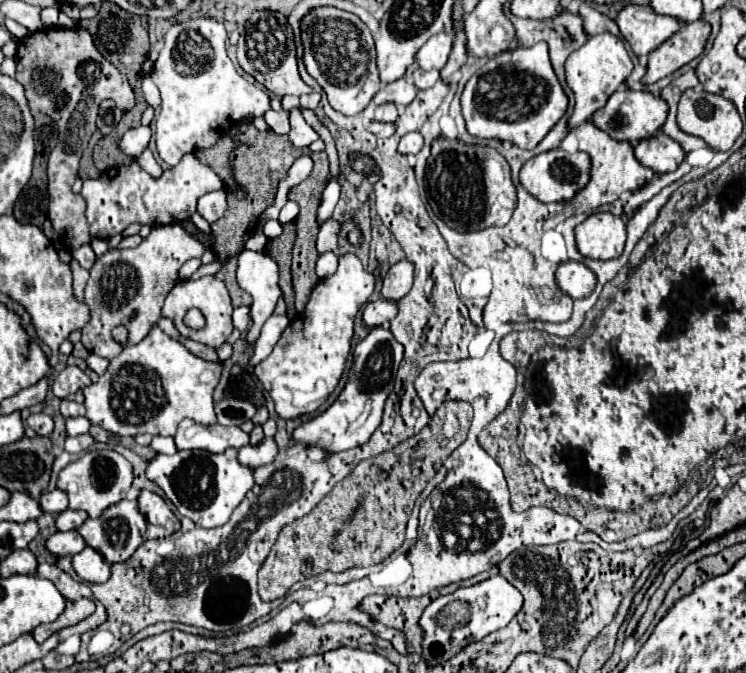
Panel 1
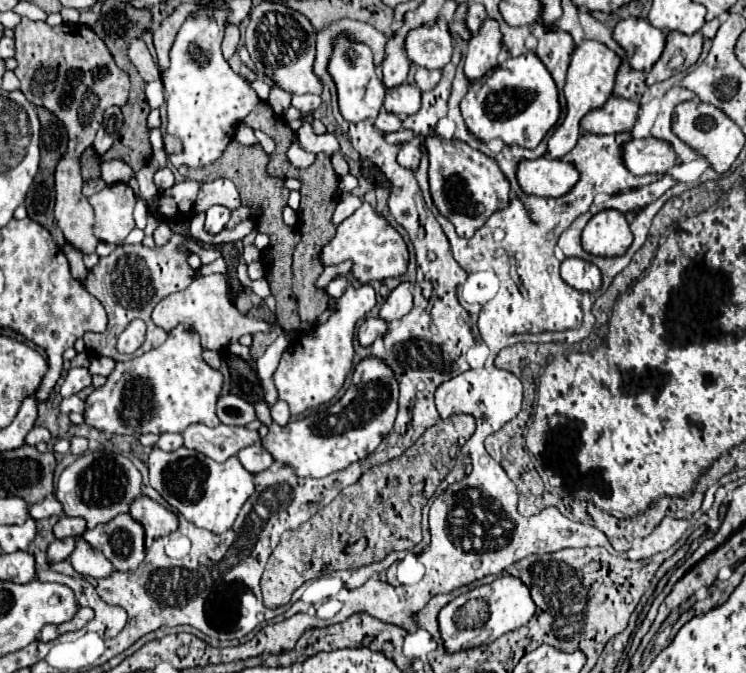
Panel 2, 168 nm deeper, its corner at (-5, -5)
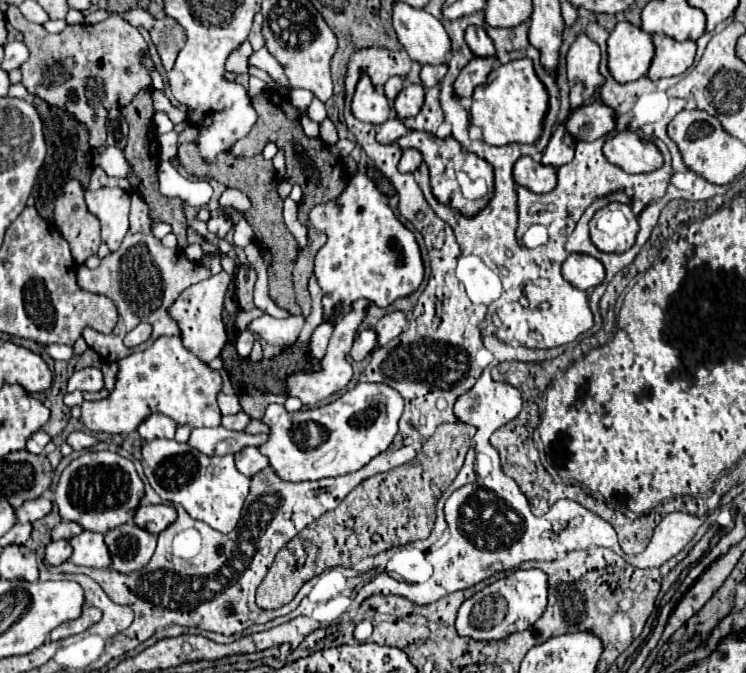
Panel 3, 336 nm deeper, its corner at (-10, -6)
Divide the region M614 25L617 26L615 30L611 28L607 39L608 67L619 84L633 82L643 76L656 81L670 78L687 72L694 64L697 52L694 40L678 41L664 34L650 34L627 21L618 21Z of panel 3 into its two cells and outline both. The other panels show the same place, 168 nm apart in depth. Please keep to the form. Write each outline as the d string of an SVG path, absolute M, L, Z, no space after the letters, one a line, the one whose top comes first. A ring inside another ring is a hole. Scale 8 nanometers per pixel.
M615 22L607 39L609 70L619 84L646 76L655 57L654 34L631 22Z
M654 34L655 57L646 77L651 80L681 75L691 69L697 52L694 40L678 41L671 36Z

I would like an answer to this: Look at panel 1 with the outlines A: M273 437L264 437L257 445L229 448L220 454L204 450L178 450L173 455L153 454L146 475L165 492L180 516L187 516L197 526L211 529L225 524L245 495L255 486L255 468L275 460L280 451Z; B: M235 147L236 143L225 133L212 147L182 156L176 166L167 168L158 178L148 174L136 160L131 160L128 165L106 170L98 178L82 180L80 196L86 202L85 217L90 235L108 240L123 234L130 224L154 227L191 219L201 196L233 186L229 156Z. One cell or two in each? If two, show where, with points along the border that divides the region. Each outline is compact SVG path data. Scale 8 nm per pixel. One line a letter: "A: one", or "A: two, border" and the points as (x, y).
A: two, border (238, 449), (237, 459), (252, 470)
B: two, border (196, 153), (212, 170), (227, 187)

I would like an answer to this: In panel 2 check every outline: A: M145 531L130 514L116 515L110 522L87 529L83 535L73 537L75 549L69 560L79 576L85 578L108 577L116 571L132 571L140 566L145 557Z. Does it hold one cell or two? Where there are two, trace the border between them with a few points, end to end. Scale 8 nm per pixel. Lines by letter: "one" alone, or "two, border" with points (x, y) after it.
A: two, border (83, 535), (82, 537), (105, 557), (114, 570)

